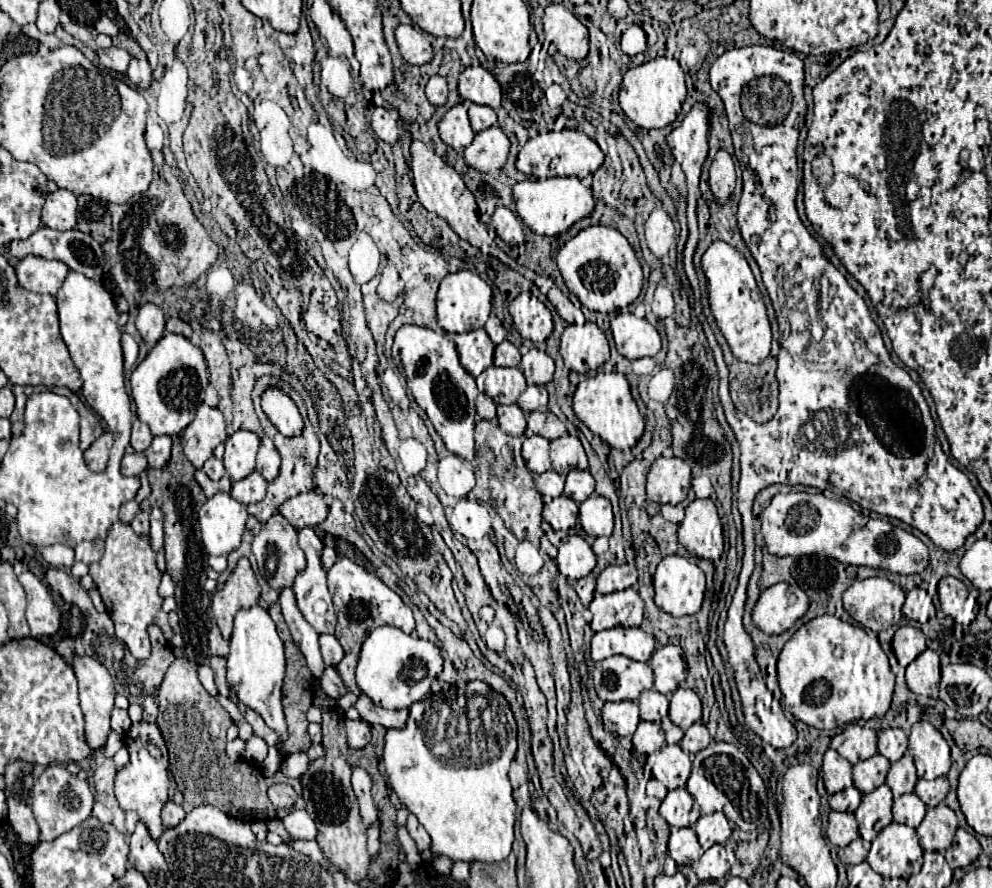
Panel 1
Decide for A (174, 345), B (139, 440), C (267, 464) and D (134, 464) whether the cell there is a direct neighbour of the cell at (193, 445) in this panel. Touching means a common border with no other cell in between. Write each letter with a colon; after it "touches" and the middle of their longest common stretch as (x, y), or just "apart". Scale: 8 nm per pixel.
A: touches (192, 418)
B: apart
C: apart
D: apart

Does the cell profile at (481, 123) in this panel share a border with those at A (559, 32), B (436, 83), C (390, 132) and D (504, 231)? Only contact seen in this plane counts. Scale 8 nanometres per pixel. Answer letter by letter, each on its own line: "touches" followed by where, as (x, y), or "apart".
A: apart
B: apart
C: apart
D: apart

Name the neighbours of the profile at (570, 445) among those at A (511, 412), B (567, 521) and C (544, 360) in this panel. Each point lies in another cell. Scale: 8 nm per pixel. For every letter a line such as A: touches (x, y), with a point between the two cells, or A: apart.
A: apart
B: apart
C: apart

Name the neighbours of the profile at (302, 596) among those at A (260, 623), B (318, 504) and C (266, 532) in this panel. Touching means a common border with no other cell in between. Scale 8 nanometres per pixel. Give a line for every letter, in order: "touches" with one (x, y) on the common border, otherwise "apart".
A: apart
B: touches (307, 526)
C: touches (304, 558)

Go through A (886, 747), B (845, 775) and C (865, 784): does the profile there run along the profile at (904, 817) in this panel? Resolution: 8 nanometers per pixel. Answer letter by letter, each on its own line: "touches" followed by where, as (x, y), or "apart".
A: apart
B: apart
C: apart

